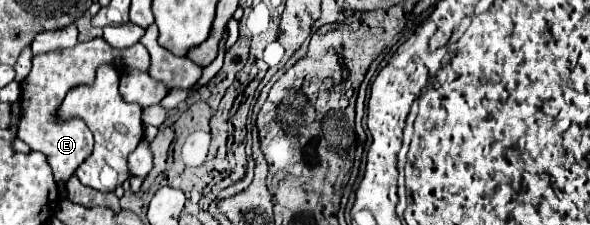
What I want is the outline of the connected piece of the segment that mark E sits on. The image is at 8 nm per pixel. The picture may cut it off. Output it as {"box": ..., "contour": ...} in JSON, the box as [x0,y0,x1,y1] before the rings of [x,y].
{"box":[18,37,150,183],"contour":[[[102,37],[86,41],[86,43],[76,43],[76,47],[66,49],[66,51],[52,51],[44,53],[32,59],[32,71],[30,75],[22,81],[22,117],[18,125],[18,137],[32,149],[40,151],[48,157],[48,163],[52,167],[56,183],[66,183],[66,179],[72,177],[76,167],[90,155],[94,139],[86,123],[80,119],[72,119],[66,123],[58,123],[54,119],[54,111],[58,109],[60,101],[66,97],[66,91],[78,85],[94,83],[96,69],[102,65],[114,65],[116,69],[138,69],[148,73],[150,69],[150,53],[142,43],[134,43],[128,49],[114,49],[110,47]]]}

